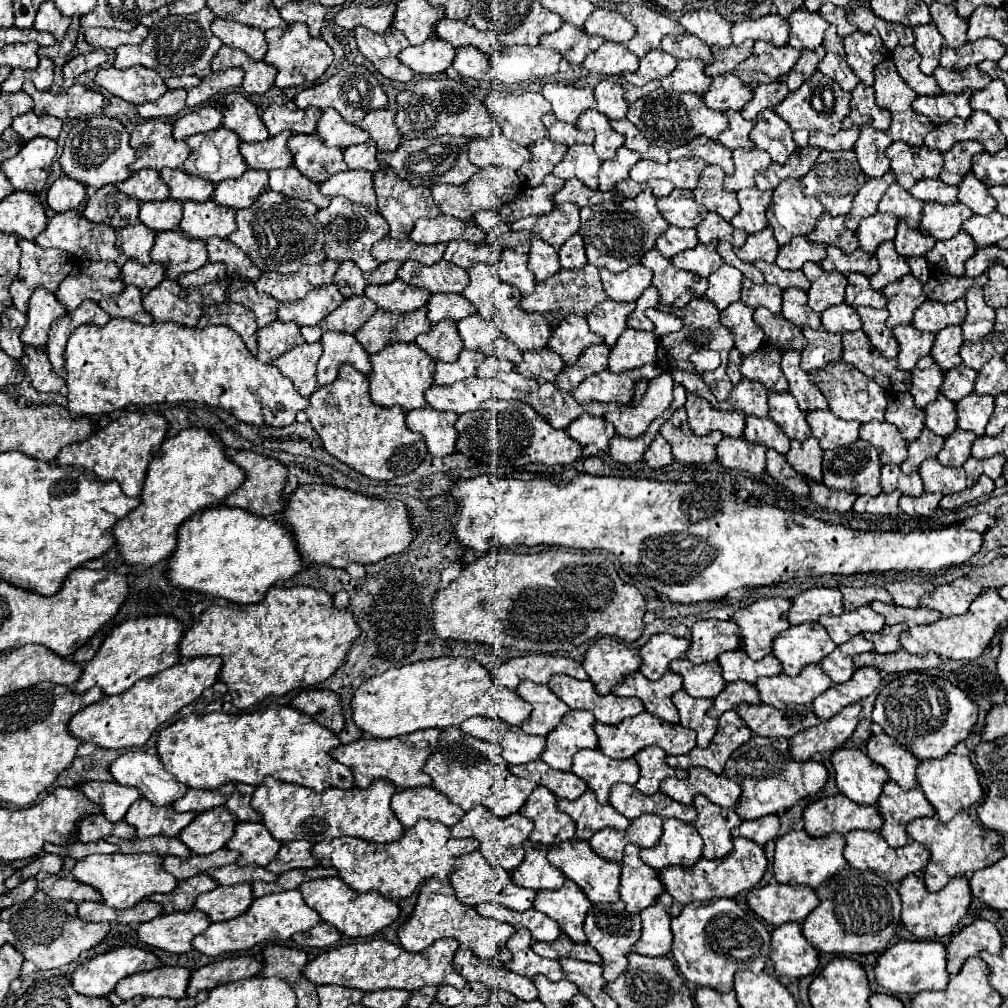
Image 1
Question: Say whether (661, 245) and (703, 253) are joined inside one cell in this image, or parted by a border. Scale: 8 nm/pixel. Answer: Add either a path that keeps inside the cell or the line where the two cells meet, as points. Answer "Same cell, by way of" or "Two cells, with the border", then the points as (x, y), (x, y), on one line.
Two cells, with the border (671, 260), (674, 256), (676, 256), (676, 254), (682, 253), (684, 252), (684, 250), (689, 250), (690, 248), (695, 248), (699, 243)

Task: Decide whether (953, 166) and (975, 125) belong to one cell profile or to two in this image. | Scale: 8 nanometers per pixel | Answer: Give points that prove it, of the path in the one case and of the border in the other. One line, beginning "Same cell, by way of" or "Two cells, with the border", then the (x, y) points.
Two cells, with the border (942, 155), (948, 152), (948, 150), (950, 150), (952, 146), (958, 145), (958, 142), (967, 141), (979, 142), (983, 146), (983, 151)

